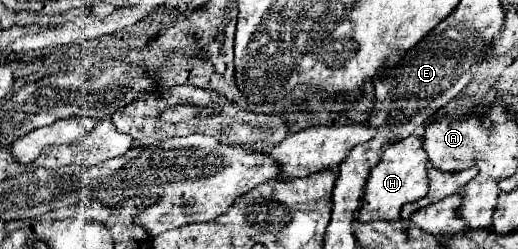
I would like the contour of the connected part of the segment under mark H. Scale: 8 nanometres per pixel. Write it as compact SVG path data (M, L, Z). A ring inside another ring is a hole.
M411 135L397 143L385 145L379 157L379 163L371 169L371 175L365 183L365 199L359 209L359 221L397 221L399 211L405 203L419 201L429 191L429 177L427 177L427 155L423 151L421 139Z

